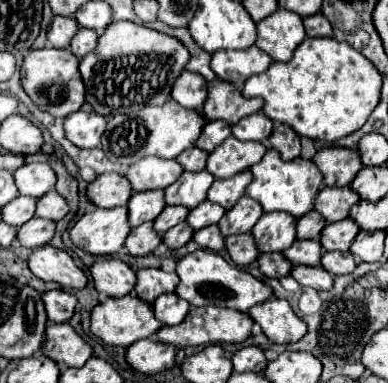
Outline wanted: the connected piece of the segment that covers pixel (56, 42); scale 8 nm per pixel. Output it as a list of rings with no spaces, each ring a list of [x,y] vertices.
[[[54,17],[48,27],[46,41],[50,47],[66,49],[70,45],[70,37],[76,35],[76,31],[78,31],[78,27],[76,27],[74,17]]]

